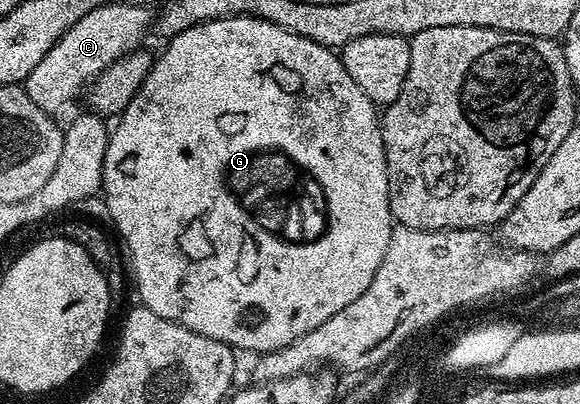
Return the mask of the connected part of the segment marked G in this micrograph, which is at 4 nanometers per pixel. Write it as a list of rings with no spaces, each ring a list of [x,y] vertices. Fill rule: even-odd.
[[[228,17],[227,19],[205,21],[202,25],[196,25],[183,31],[166,45],[169,46],[166,47],[165,54],[162,57],[158,56],[153,62],[153,69],[149,72],[148,88],[133,98],[133,102],[129,104],[123,116],[116,122],[118,125],[112,126],[104,162],[103,195],[105,193],[105,205],[107,208],[113,209],[113,221],[117,224],[117,229],[121,232],[126,247],[129,248],[129,257],[133,260],[133,277],[137,280],[137,293],[141,296],[140,304],[146,309],[155,311],[155,315],[159,315],[163,319],[171,319],[199,335],[221,341],[224,345],[232,345],[237,351],[250,349],[251,352],[255,353],[254,355],[262,355],[287,348],[301,336],[315,331],[317,327],[326,323],[349,304],[355,303],[367,291],[368,285],[372,282],[376,272],[379,271],[380,264],[383,263],[395,222],[389,210],[389,176],[387,175],[387,159],[385,158],[385,144],[381,134],[378,106],[373,98],[365,94],[363,87],[359,87],[359,83],[345,68],[344,60],[334,50],[324,49],[319,43],[315,43],[311,39],[303,39],[275,23],[264,21],[261,17]]]

